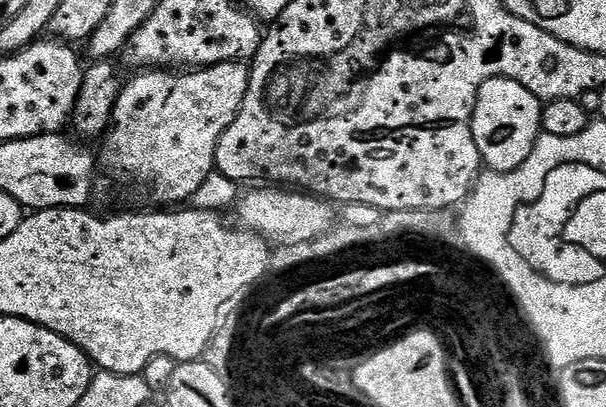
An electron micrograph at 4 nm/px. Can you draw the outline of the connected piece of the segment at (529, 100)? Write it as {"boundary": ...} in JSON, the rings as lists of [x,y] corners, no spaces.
{"boundary":[[[504,76],[489,78],[475,95],[475,109],[471,119],[473,142],[484,165],[492,172],[517,170],[533,154],[533,146],[543,132],[543,105],[521,82]]]}

